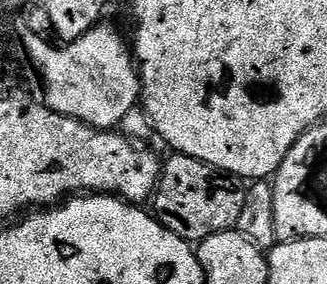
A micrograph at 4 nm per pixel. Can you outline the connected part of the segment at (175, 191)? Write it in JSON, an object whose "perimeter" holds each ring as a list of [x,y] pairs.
{"perimeter":[[[175,153],[171,158],[164,160],[161,165],[159,184],[153,194],[153,216],[161,222],[166,229],[173,231],[181,239],[192,243],[198,243],[209,239],[209,235],[217,235],[226,229],[235,229],[241,219],[241,211],[245,208],[248,186],[240,178],[231,176],[230,173],[222,173],[220,169],[205,164],[192,157],[186,157],[184,153]]]}

